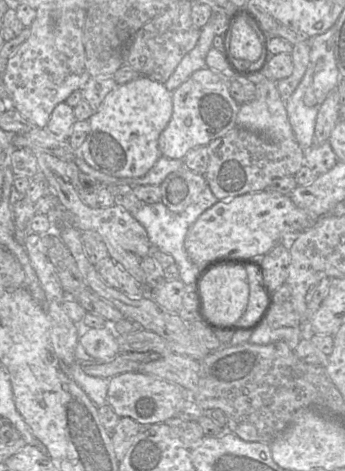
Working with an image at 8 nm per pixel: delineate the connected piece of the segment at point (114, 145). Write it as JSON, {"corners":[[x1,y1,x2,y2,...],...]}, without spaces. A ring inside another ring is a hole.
{"corners":[[140,75,133,81,118,85,103,100,100,107,88,119,90,131,84,143,76,150,93,169,117,178,137,178,144,176,162,156,158,139,168,125,173,112,172,92,163,83]]}

